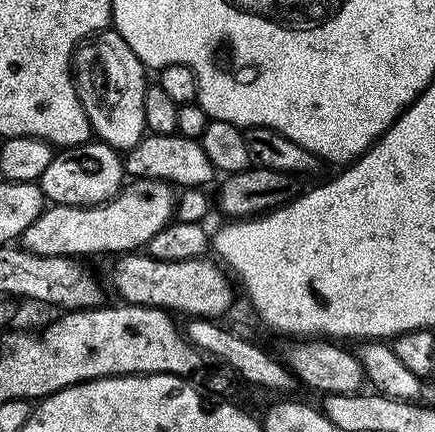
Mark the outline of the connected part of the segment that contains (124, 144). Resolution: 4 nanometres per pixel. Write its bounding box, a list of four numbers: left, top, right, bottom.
[73,31,149,151]

